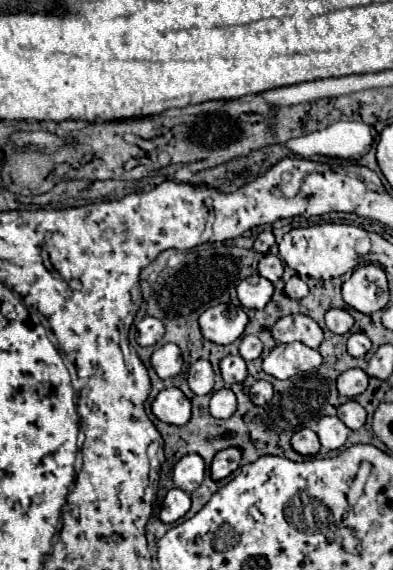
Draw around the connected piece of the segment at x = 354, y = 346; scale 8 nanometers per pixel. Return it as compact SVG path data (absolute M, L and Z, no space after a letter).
M352 333L348 339L348 353L352 357L364 357L370 351L372 343L364 333Z

